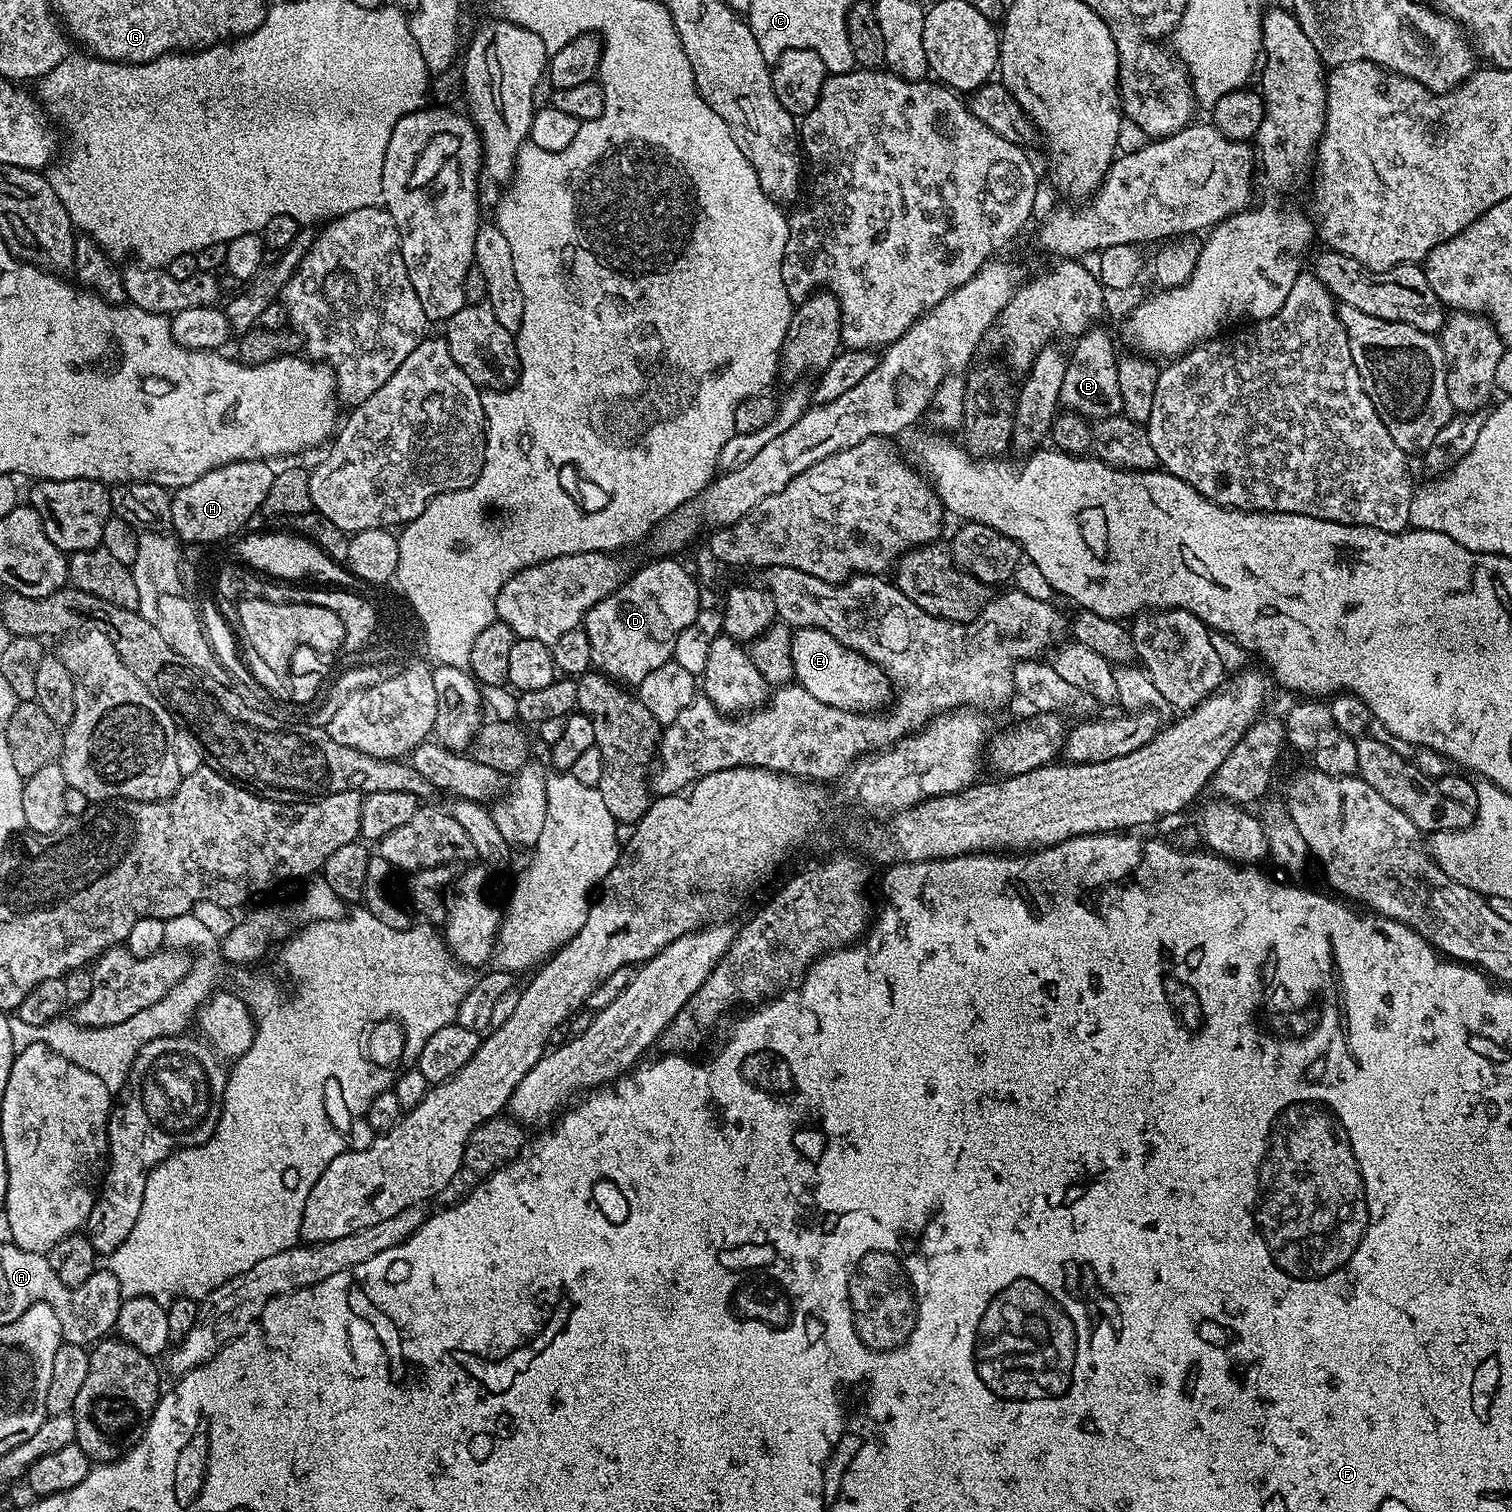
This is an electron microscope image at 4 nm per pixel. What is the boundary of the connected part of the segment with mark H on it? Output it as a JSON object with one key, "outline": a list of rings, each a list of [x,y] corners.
{"outline":[[[236,460],[232,464],[221,464],[220,467],[210,470],[206,474],[202,474],[202,478],[198,478],[186,486],[175,489],[174,495],[172,496],[173,524],[171,531],[175,533],[181,541],[185,542],[185,540],[193,540],[196,544],[208,544],[211,540],[224,540],[227,536],[232,535],[232,537],[235,537],[237,535],[235,532],[238,531],[239,528],[242,527],[243,524],[255,514],[255,512],[259,513],[261,509],[263,509],[266,494],[270,494],[270,482],[274,482],[274,478],[276,477],[276,472],[272,467],[273,465],[271,463],[262,460]]]}

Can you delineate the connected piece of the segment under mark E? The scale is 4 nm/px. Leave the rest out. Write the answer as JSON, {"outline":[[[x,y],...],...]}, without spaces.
{"outline":[[[798,628],[792,633],[792,661],[794,662],[794,680],[806,690],[810,698],[826,702],[826,706],[838,706],[851,712],[879,713],[887,709],[894,700],[894,689],[888,673],[879,668],[873,660],[867,660],[862,654],[850,650],[838,642],[826,630],[821,628]]]}

